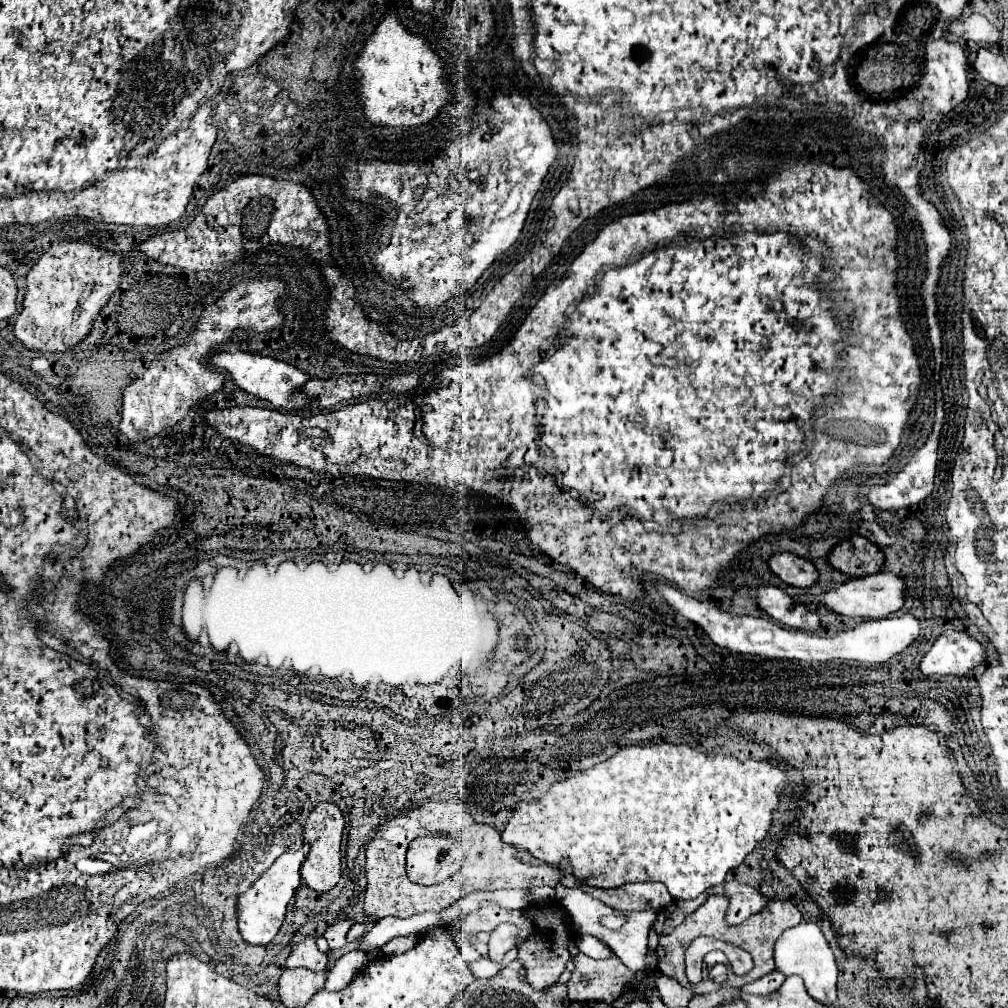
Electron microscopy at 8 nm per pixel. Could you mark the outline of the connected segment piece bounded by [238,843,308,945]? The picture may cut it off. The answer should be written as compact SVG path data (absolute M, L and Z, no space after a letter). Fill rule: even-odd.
M302 843L302 847L298 849L286 849L262 875L258 881L254 881L240 897L238 897L238 927L240 933L244 937L244 941L252 943L252 945L268 945L282 921L284 921L284 913L286 913L286 905L288 901L294 897L300 881L300 865L306 859L306 849L308 845Z

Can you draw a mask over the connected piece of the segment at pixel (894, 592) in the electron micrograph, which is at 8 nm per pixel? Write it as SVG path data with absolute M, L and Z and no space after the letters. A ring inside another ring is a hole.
M874 573L866 577L848 579L846 583L836 585L820 595L822 605L844 617L864 617L864 619L880 619L898 611L904 605L904 583L894 573Z

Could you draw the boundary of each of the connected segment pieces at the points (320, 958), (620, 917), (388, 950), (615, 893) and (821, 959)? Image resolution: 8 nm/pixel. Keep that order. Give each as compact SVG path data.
M304 937L296 947L292 947L292 951L286 959L286 965L290 969L308 967L312 971L322 971L328 965L328 955L316 947L314 937Z
M618 913L618 915L606 915L604 919L600 919L600 925L608 927L608 929L620 929L624 925L624 919L626 919L626 913Z
M408 935L408 937L398 937L398 939L388 941L382 949L386 955L398 955L398 953L404 953L404 951L416 947L416 943L418 943L418 935Z
M628 883L616 889L596 889L584 885L584 891L592 893L596 899L612 905L614 909L630 909L630 911L644 911L644 909L660 909L672 901L668 889L662 883Z
M802 921L796 927L784 931L774 947L776 955L776 969L784 975L800 975L804 979L804 985L808 993L818 999L820 1003L836 1003L836 977L838 967L834 961L834 955L828 947L826 937L822 935L818 923L814 921Z

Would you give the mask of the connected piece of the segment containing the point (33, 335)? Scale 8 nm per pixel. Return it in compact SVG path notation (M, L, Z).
M84 239L54 241L50 249L40 255L40 259L34 263L30 273L26 275L28 289L24 295L24 307L14 323L16 339L22 341L24 347L36 349L42 353L62 353L72 345L76 345L80 339L84 339L90 333L102 307L108 303L110 295L120 287L126 263L128 259L124 255L100 249Z

